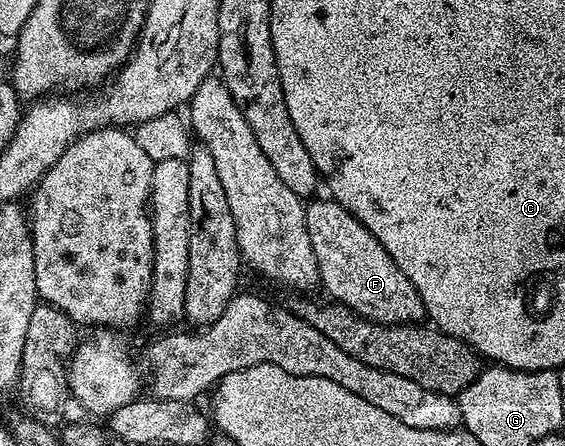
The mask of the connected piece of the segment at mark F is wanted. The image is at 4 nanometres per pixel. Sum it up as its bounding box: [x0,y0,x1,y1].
[305,198,426,324]

